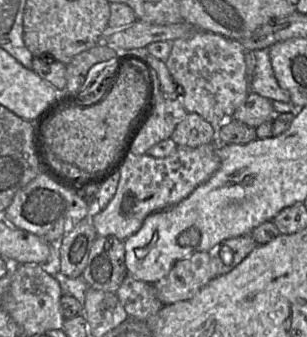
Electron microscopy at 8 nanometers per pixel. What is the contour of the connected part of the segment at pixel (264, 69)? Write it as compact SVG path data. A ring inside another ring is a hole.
M269 48L254 50L256 57L256 68L250 82L251 92L255 92L270 100L284 103L291 102L290 95L283 90L275 77L271 64Z

